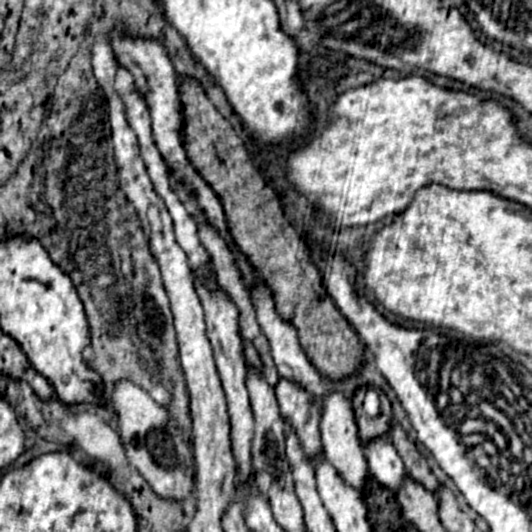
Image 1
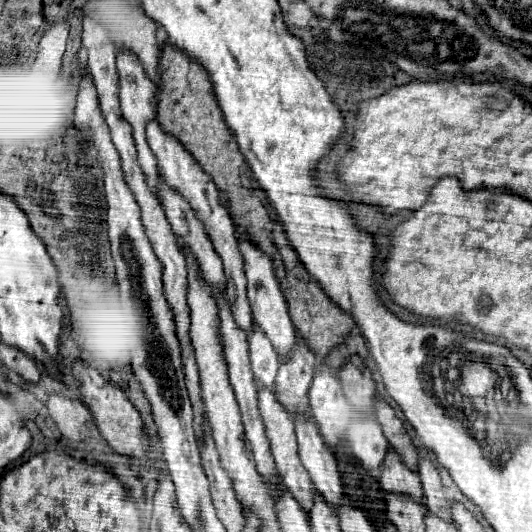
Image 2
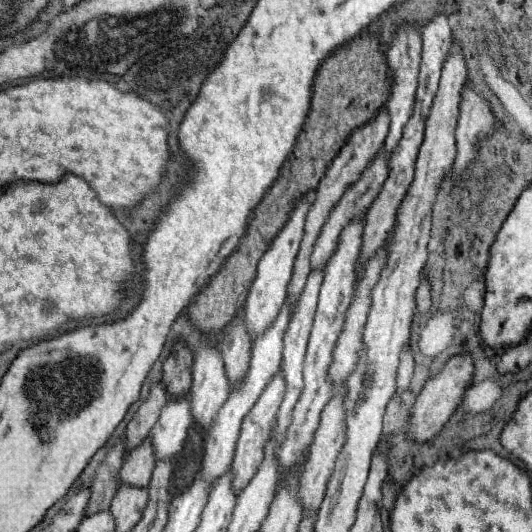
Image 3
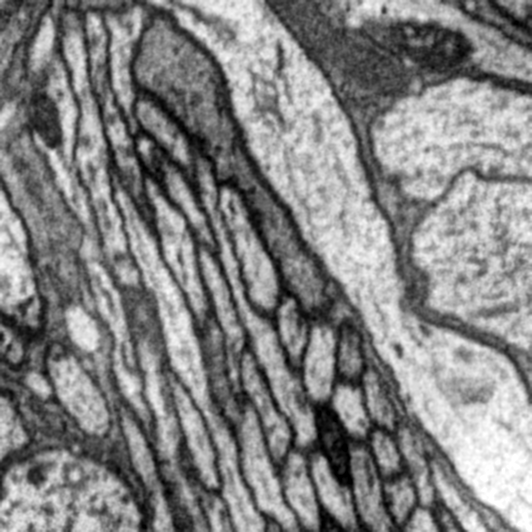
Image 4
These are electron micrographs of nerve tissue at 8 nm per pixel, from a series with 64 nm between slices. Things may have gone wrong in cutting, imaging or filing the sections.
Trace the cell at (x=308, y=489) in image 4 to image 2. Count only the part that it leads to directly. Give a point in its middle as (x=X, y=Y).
(x=323, y=519)

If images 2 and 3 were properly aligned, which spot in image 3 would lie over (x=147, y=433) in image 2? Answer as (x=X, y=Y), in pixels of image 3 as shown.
(x=384, y=433)

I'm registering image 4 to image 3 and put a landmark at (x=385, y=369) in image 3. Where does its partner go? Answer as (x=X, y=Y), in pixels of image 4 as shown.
(x=146, y=369)

